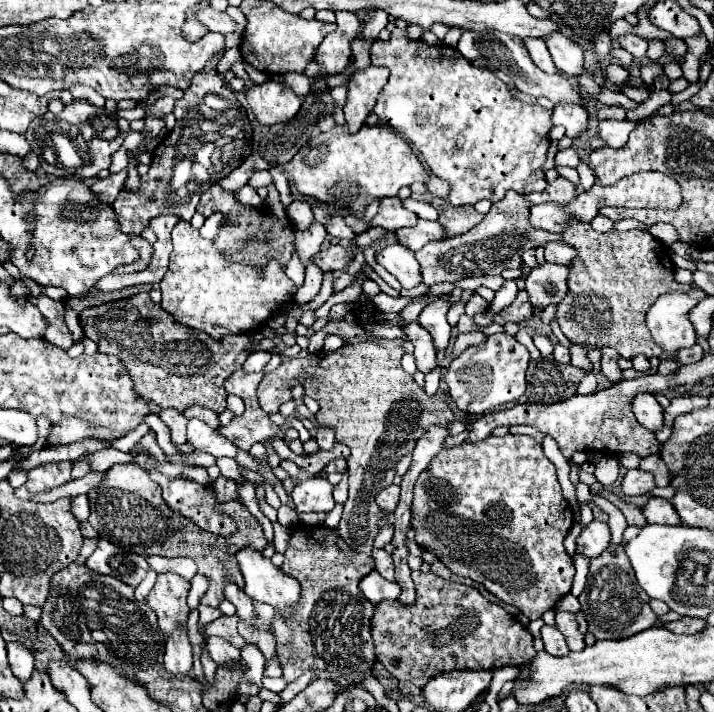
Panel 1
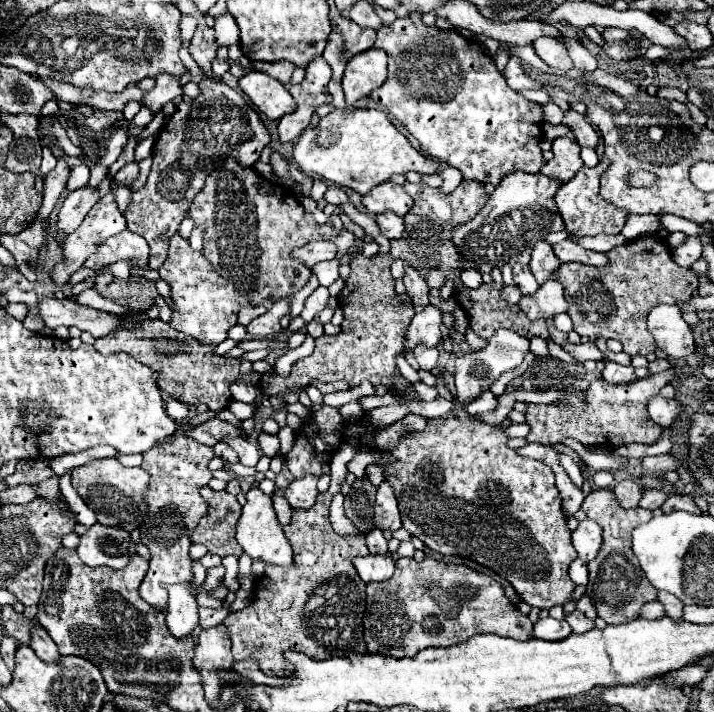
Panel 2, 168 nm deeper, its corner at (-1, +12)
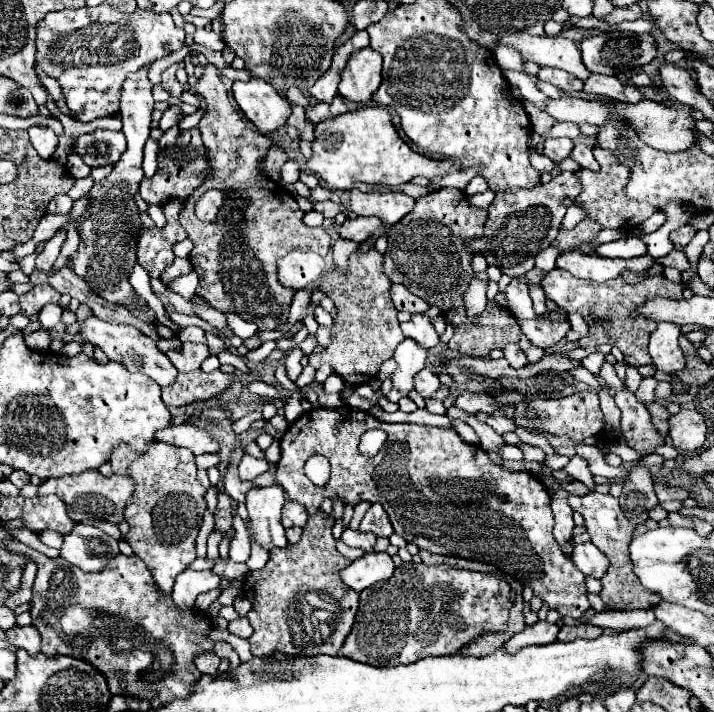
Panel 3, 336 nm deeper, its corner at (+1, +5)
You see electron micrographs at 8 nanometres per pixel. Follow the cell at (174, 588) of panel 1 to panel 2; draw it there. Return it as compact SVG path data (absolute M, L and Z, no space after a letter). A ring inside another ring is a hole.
M178 438L172 444L164 444L164 446L154 446L148 452L144 452L144 462L142 468L150 474L150 488L146 492L146 502L148 502L148 516L140 526L140 536L142 536L142 544L148 546L152 558L150 558L150 570L146 574L146 578L140 584L140 596L154 608L158 610L166 610L168 604L168 586L172 584L186 584L192 582L194 574L192 574L192 560L188 556L188 548L190 548L190 532L196 528L198 520L202 516L206 516L208 512L208 504L204 502L204 498L200 496L200 488L208 484L208 480L212 478L210 470L208 470L208 462L214 458L212 448L198 444L192 438Z

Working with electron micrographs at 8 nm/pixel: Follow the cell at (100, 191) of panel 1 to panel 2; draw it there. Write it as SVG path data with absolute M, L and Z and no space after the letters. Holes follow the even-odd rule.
M82 186L78 190L72 190L62 202L62 208L58 212L58 230L54 232L54 236L58 232L72 234L82 224L82 220L86 218L86 214L98 200L100 200L98 188Z

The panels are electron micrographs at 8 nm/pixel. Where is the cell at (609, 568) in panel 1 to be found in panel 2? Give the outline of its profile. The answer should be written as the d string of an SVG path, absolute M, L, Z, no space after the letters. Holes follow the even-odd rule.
M596 488L592 490L584 504L582 510L586 512L586 516L594 522L598 522L604 530L604 540L602 540L602 548L596 556L594 562L588 562L588 570L590 570L590 580L586 586L586 594L592 598L592 604L598 612L598 616L606 622L606 624L624 624L628 620L640 618L640 610L644 604L654 602L658 590L646 580L634 552L632 552L632 530L644 522L648 522L652 518L650 510L644 508L622 508L614 496L612 490L608 488Z

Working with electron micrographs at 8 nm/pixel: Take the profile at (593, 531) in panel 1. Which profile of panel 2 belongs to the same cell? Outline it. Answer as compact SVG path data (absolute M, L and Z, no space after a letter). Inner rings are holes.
M588 518L584 522L580 522L580 526L572 532L572 544L578 552L578 558L582 558L584 562L594 560L600 544L602 544L600 524L596 524L594 520L588 520Z

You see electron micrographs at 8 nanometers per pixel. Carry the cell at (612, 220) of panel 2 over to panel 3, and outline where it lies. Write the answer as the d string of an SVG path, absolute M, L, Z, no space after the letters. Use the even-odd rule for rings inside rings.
M602 147L593 148L593 155L600 165L600 171L592 173L586 169L576 171L578 179L582 181L582 189L584 193L578 197L578 203L584 203L588 207L588 217L596 219L602 223L602 227L608 229L638 229L650 215L656 213L656 207L648 207L648 203L636 203L634 199L628 199L628 195L624 195L624 187L628 183L628 167L624 167L614 155L612 151L604 151Z

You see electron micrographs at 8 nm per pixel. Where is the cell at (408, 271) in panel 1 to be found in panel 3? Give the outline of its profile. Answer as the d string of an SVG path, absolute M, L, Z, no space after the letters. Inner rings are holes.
M420 313L412 315L410 321L402 323L402 333L404 333L404 337L420 343L420 347L424 347L424 349L432 349L440 341L440 337L434 331L430 319L420 315Z

